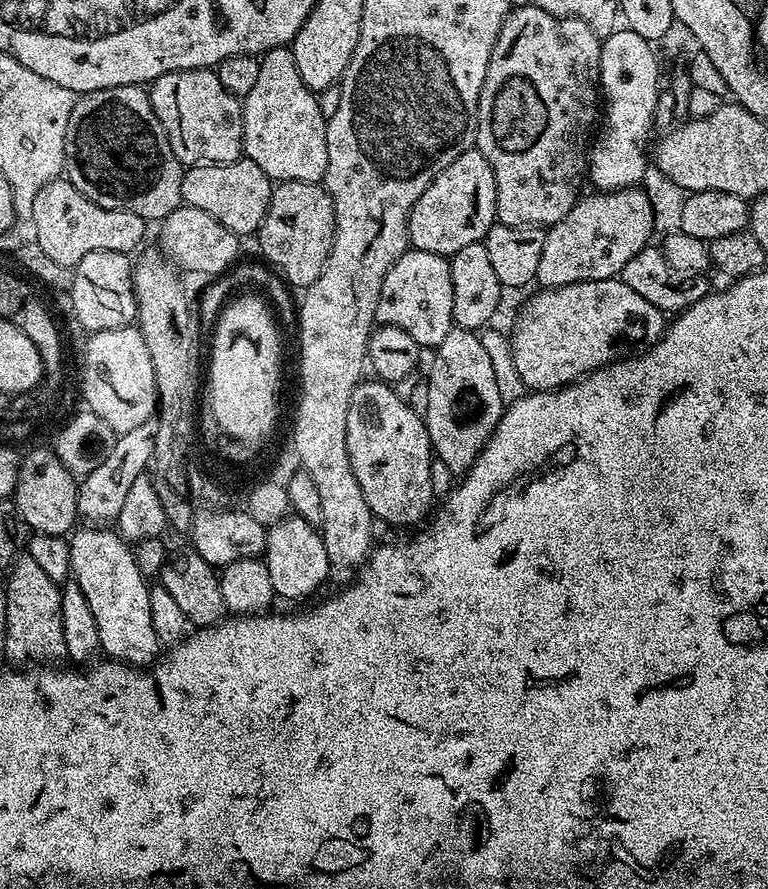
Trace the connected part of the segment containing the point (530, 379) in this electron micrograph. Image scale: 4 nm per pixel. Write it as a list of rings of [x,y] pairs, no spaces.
[[[618,278],[574,282],[561,288],[540,288],[521,306],[512,324],[510,343],[514,370],[518,370],[518,378],[522,378],[525,389],[552,392],[556,388],[573,384],[594,370],[608,367],[612,361],[627,357],[641,346],[655,344],[664,335],[665,327],[665,313],[660,312],[658,306],[650,306],[642,294],[630,290],[630,286]]]

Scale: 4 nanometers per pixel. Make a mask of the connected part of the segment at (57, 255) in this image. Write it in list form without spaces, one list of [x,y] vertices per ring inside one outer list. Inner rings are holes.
[[[67,178],[54,179],[42,186],[42,190],[38,190],[30,223],[36,231],[34,241],[42,248],[43,253],[51,257],[52,261],[71,269],[82,262],[86,254],[94,254],[94,250],[132,254],[145,243],[146,222],[138,218],[138,214],[130,214],[126,210],[106,210],[90,202],[90,198],[86,198],[86,194],[82,194],[82,190],[75,188]]]

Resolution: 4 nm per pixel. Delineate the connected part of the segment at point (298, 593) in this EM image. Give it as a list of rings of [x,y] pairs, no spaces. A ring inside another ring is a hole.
[[[289,514],[271,525],[267,533],[268,543],[262,559],[270,570],[270,582],[276,596],[285,596],[288,600],[304,600],[307,596],[314,595],[330,573],[324,537],[313,525],[307,524],[301,516],[295,514]]]

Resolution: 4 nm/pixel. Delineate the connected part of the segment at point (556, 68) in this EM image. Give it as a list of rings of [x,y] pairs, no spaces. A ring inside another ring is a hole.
[[[516,6],[509,11],[502,22],[502,30],[494,42],[494,50],[490,54],[490,66],[486,66],[486,82],[482,82],[482,94],[478,102],[478,118],[476,119],[475,147],[490,162],[494,170],[496,183],[496,218],[506,226],[551,226],[566,218],[576,205],[581,195],[580,183],[585,183],[590,151],[590,137],[593,135],[592,123],[598,120],[598,105],[602,100],[600,91],[600,45],[601,37],[590,30],[586,21],[573,16],[555,16],[547,8],[538,6]]]

